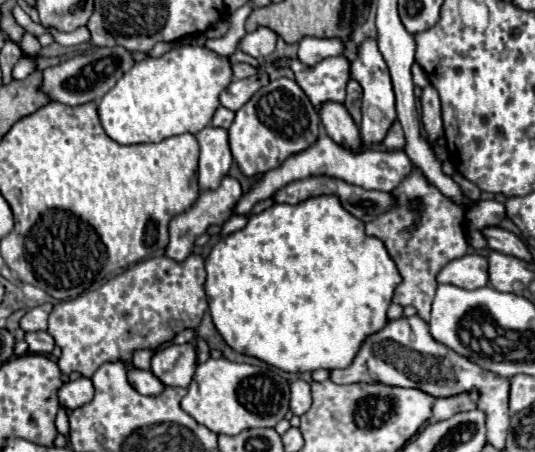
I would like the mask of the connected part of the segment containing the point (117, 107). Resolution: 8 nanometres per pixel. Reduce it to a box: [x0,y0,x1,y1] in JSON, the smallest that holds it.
[98,46,232,144]

